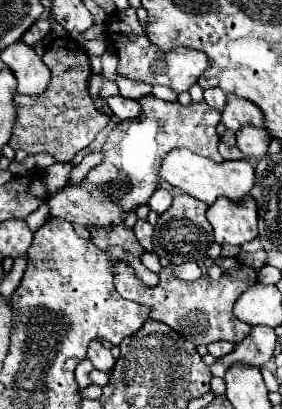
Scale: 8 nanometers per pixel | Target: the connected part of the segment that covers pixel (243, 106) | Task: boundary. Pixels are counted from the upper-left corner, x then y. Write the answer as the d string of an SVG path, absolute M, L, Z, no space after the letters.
M227 95L227 103L225 109L221 111L221 121L225 123L227 129L239 131L241 125L253 123L253 125L261 125L263 127L263 115L259 111L259 107L255 107L251 101L247 99L239 99L237 95Z

